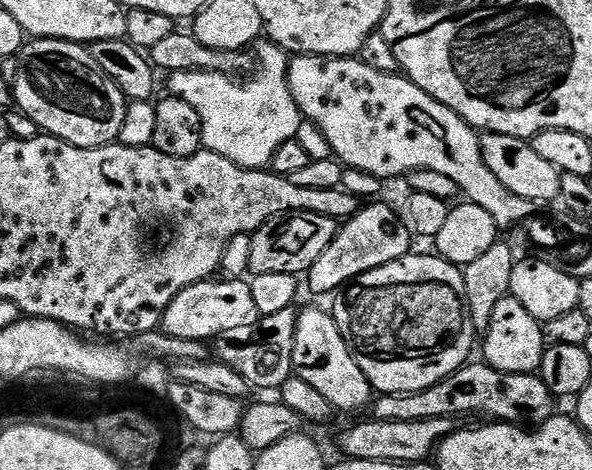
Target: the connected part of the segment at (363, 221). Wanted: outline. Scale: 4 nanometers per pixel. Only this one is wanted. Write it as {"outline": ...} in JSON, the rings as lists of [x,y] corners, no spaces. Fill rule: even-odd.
{"outline":[[[380,204],[365,205],[354,217],[337,229],[334,240],[308,270],[306,281],[316,294],[339,291],[358,276],[404,258],[413,249],[414,239],[395,209]]]}

